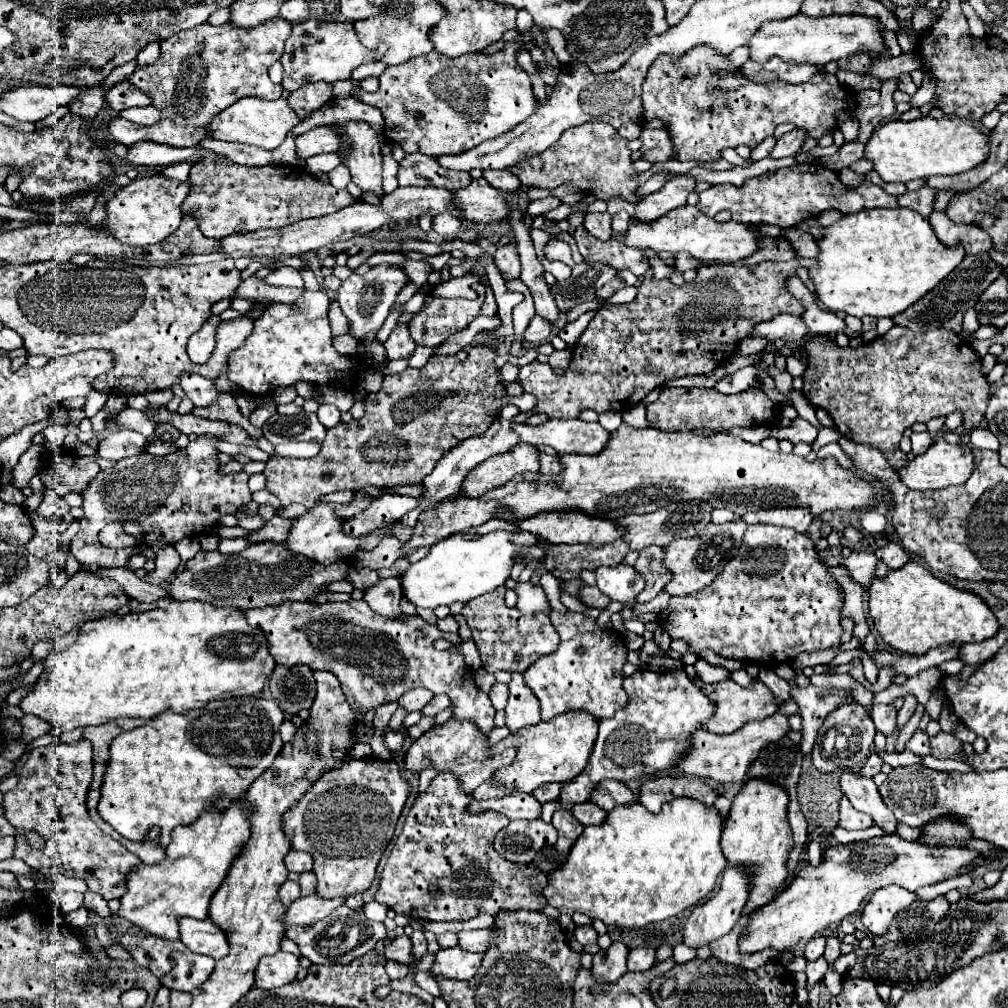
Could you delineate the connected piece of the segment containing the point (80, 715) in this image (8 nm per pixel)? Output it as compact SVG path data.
M171 600L167 608L149 612L131 612L125 616L105 616L79 626L77 642L69 648L53 648L47 656L45 672L19 708L33 714L61 732L75 728L99 726L117 718L153 718L159 712L173 710L185 714L191 708L203 708L211 700L251 696L263 690L275 668L275 660L267 652L267 640L261 630L247 624L237 608L217 608L205 602Z

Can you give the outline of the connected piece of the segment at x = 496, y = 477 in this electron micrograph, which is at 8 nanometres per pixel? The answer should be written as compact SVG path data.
M519 444L513 452L493 456L493 460L485 460L485 464L473 468L473 472L463 480L461 492L467 498L477 498L501 484L507 484L511 476L523 472L539 472L539 452L527 444Z

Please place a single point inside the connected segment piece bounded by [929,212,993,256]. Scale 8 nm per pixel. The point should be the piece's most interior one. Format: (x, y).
(974, 240)

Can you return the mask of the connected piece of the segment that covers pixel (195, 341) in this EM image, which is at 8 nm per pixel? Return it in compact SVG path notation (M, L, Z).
M211 316L211 320L189 338L187 354L195 364L205 364L215 350L215 334L221 324L219 316Z

